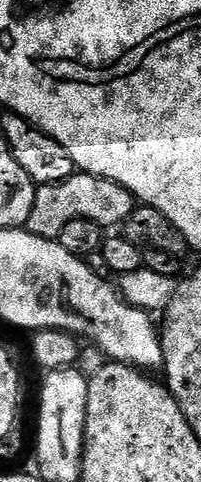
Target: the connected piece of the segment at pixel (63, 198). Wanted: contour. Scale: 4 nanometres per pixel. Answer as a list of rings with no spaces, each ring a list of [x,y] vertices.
[[[76,172],[69,180],[61,180],[57,184],[43,184],[35,191],[33,212],[29,212],[26,229],[38,238],[58,239],[61,228],[69,224],[69,220],[84,218],[93,220],[104,228],[122,227],[127,217],[135,211],[137,200],[121,184],[113,180],[98,178],[92,174]]]

